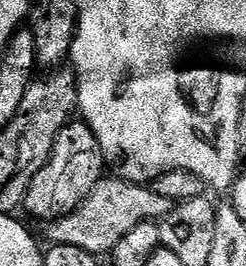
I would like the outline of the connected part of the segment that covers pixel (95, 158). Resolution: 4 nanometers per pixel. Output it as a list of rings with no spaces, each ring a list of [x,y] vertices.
[[[72,119],[60,130],[54,140],[54,147],[46,166],[39,171],[32,183],[26,186],[26,209],[42,223],[54,221],[57,217],[66,217],[80,207],[84,199],[88,199],[91,191],[104,180],[102,173],[108,169],[108,162],[102,154],[102,144],[90,130],[89,125],[81,119]]]

